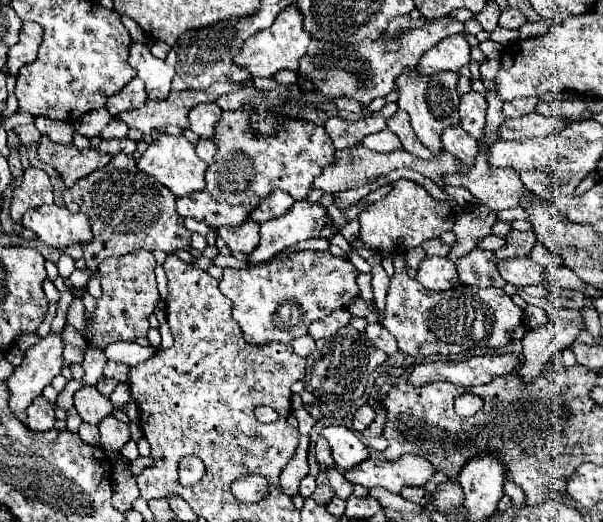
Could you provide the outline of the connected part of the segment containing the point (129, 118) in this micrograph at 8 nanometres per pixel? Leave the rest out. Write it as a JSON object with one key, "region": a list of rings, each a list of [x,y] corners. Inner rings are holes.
{"region":[[[223,82],[223,84],[215,84],[205,92],[195,92],[195,90],[183,90],[183,92],[171,92],[165,100],[147,100],[141,108],[131,110],[131,112],[123,112],[117,116],[117,120],[125,122],[129,128],[139,130],[141,134],[149,136],[153,132],[153,128],[165,128],[165,126],[179,126],[179,128],[187,128],[187,112],[199,104],[199,102],[215,102],[219,96],[227,94],[227,92],[235,92],[239,90],[237,84],[231,82]]]}

